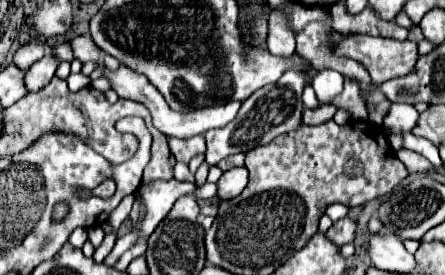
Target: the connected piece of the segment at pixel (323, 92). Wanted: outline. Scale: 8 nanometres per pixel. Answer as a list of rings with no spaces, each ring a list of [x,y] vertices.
[[[324,69],[314,77],[312,87],[314,87],[320,103],[332,103],[332,99],[336,95],[340,95],[344,89],[344,77],[338,71]]]

